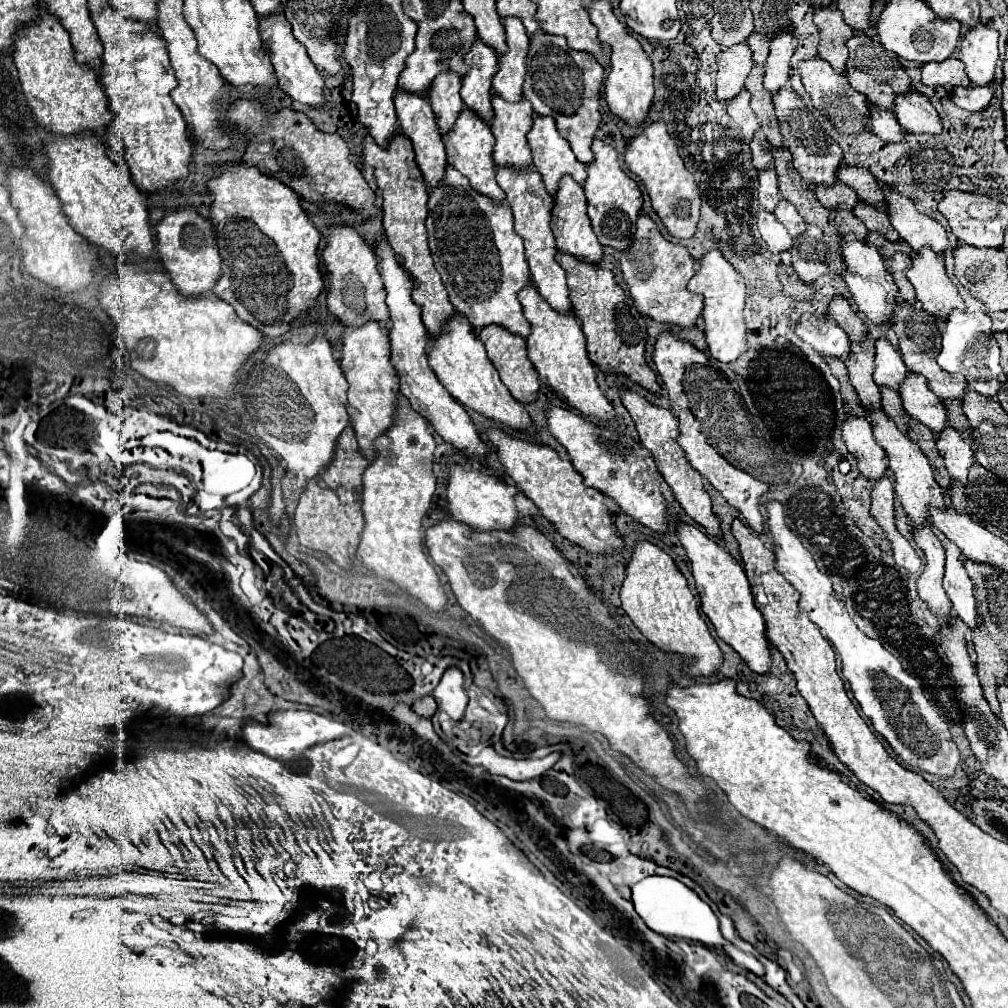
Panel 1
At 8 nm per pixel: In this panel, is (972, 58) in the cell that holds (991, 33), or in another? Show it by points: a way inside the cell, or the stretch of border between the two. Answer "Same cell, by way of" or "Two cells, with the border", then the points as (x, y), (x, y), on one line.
Same cell, by way of (979, 55)

